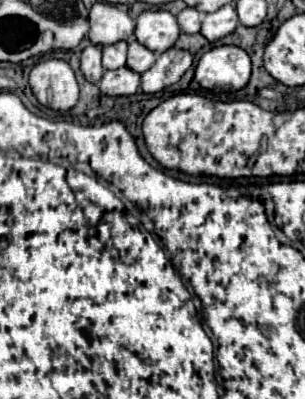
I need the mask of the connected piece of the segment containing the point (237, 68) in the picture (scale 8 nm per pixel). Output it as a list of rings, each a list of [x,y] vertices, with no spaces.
[[[222,45],[206,51],[196,65],[196,81],[204,89],[230,85],[242,89],[252,73],[250,57],[236,45]]]

